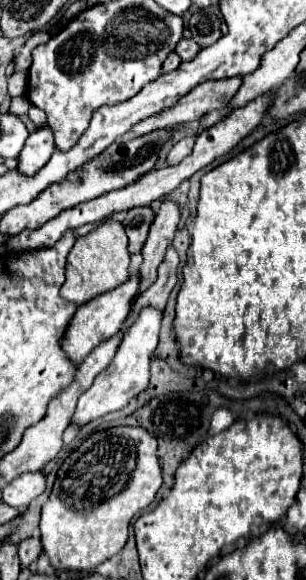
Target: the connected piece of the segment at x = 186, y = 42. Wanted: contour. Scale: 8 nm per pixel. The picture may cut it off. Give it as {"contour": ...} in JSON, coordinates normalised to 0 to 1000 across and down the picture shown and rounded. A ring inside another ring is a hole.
{"contour":[[[595,67],[595,71],[582,74],[582,81],[575,81],[575,91],[588,95],[595,105],[621,105],[621,102],[634,102],[647,88],[654,88],[654,81],[647,81],[627,67]]]}

